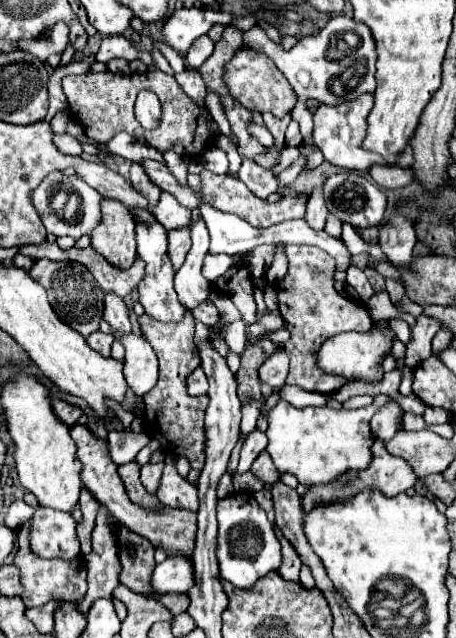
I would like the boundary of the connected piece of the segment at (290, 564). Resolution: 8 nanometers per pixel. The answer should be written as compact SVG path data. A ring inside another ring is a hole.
M281 539L281 545L283 545L283 563L281 563L279 575L281 575L283 579L289 579L289 581L299 581L301 561L299 561L299 557L295 555L295 551L289 547L289 543L285 543L285 541Z

